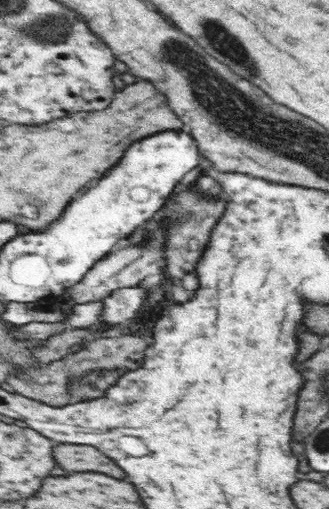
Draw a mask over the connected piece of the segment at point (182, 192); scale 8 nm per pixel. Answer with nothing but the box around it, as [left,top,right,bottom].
[166,184,225,291]

